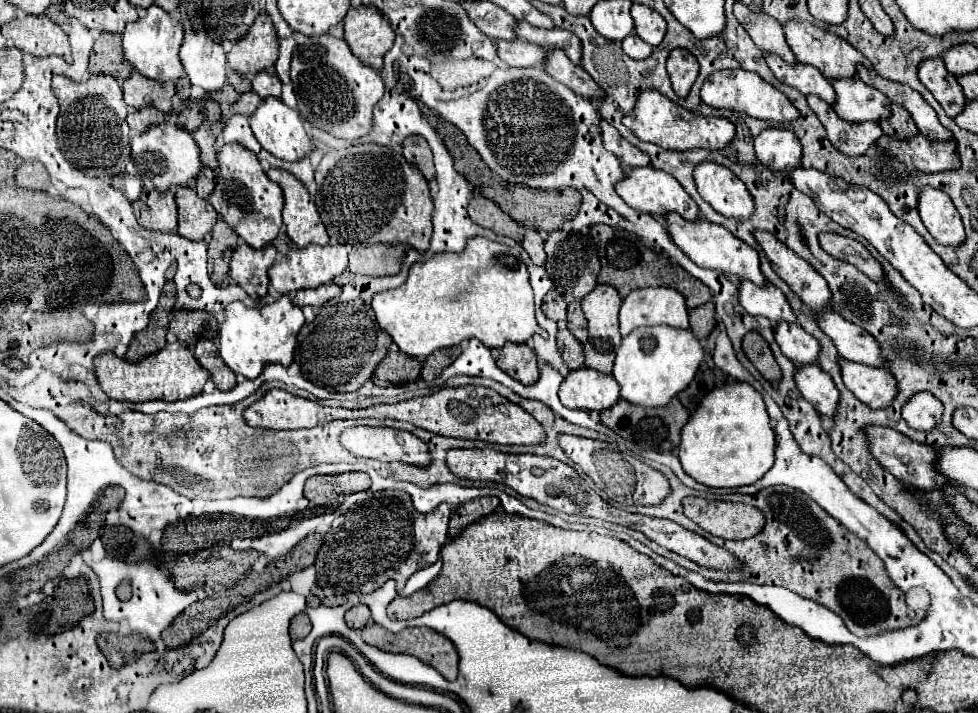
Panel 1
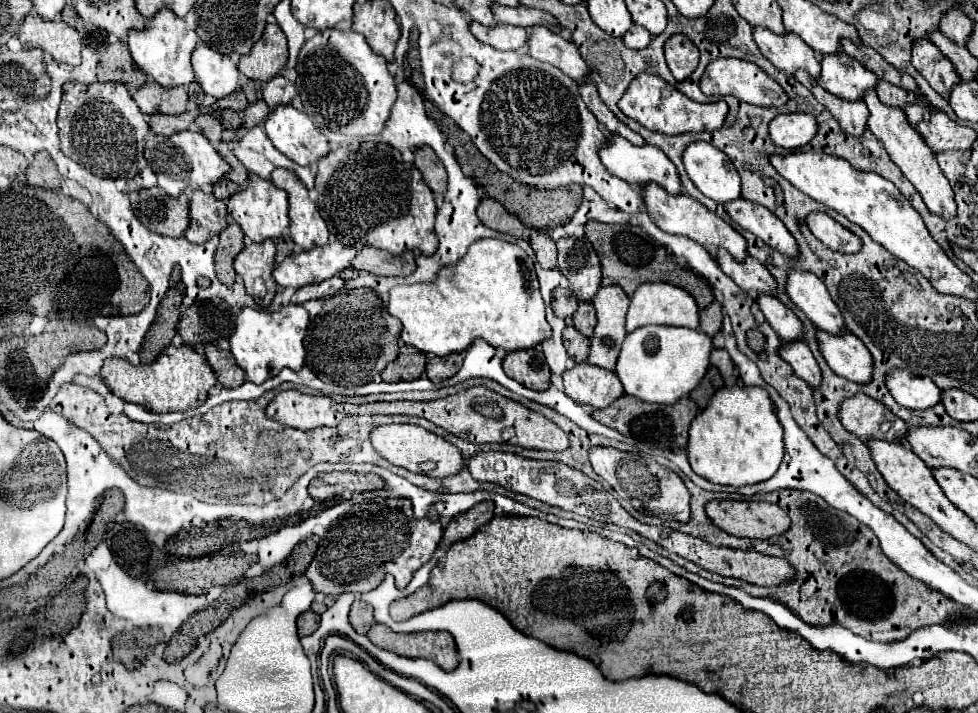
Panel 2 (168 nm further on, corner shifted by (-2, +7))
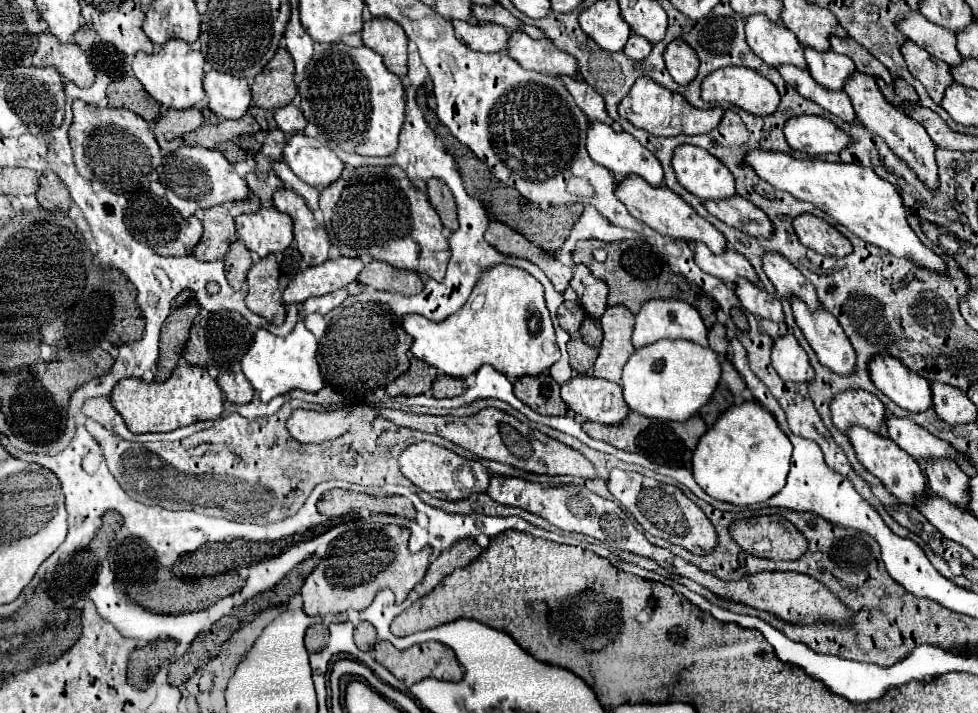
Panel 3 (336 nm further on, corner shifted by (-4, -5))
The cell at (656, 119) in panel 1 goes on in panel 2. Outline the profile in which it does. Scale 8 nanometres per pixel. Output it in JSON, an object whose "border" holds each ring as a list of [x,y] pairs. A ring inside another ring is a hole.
{"border":[[[638,74],[636,80],[628,86],[626,94],[618,102],[618,108],[632,120],[640,122],[644,128],[668,136],[676,134],[686,134],[686,132],[712,132],[722,128],[726,114],[728,114],[728,104],[724,100],[712,102],[712,104],[700,104],[690,98],[686,98],[682,92],[672,88],[666,80],[654,74]]]}

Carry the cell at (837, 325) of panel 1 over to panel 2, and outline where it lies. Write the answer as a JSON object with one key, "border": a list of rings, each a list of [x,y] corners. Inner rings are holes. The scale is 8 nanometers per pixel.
{"border":[[[792,270],[788,274],[786,292],[790,300],[810,318],[810,322],[828,332],[828,334],[842,334],[848,332],[842,312],[830,298],[826,286],[818,276],[804,270]]]}

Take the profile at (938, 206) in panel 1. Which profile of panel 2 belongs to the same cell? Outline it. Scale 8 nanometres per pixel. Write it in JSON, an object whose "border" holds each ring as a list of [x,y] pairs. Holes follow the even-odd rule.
{"border":[[[868,92],[866,94],[866,106],[870,110],[870,118],[868,118],[868,130],[884,144],[888,156],[892,158],[892,162],[904,172],[904,176],[914,184],[914,188],[918,190],[918,194],[922,196],[924,204],[928,206],[928,210],[944,220],[952,220],[956,216],[956,202],[954,202],[954,192],[950,188],[950,182],[944,178],[942,170],[938,168],[938,162],[934,160],[934,154],[930,152],[930,148],[926,146],[926,142],[918,136],[918,132],[914,132],[904,116],[904,110],[900,108],[890,108],[884,106],[876,92]]]}

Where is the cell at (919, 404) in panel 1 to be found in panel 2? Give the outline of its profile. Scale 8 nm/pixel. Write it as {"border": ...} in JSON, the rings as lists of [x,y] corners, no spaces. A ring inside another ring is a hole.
{"border":[[[892,372],[886,380],[894,400],[908,410],[928,410],[940,402],[940,388],[926,376],[914,376],[912,372]]]}

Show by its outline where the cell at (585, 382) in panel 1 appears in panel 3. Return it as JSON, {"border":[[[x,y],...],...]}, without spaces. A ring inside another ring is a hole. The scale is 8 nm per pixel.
{"border":[[[584,374],[570,378],[562,386],[562,400],[574,414],[600,424],[620,424],[630,412],[620,384]]]}

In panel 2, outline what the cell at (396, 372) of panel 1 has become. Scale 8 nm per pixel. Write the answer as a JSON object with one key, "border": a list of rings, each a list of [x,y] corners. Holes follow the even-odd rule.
{"border":[[[402,348],[394,362],[390,362],[382,370],[384,382],[398,382],[398,380],[416,380],[424,372],[428,356],[418,352],[416,348]]]}

